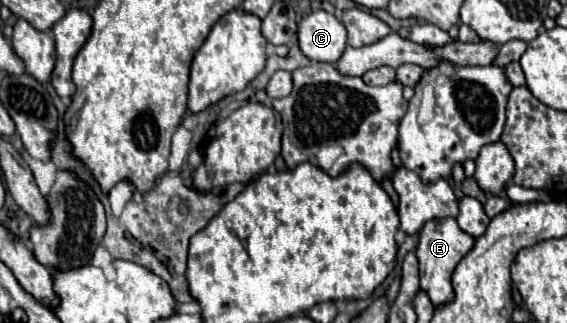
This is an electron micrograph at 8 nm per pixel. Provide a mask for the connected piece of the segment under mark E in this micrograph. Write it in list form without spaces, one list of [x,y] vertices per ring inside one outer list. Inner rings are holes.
[[[439,218],[439,220],[429,220],[421,234],[419,234],[419,246],[417,246],[417,258],[419,258],[419,278],[421,278],[421,288],[429,294],[431,302],[443,304],[453,300],[453,288],[451,288],[451,274],[459,260],[473,248],[475,238],[467,232],[463,232],[457,224],[455,218]]]

